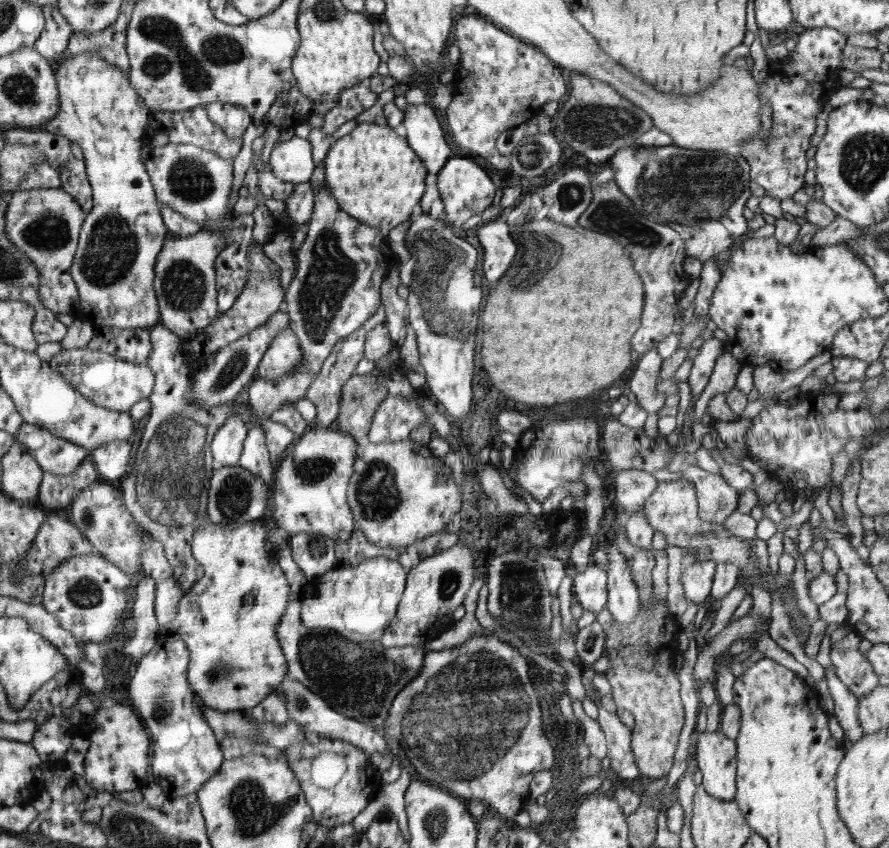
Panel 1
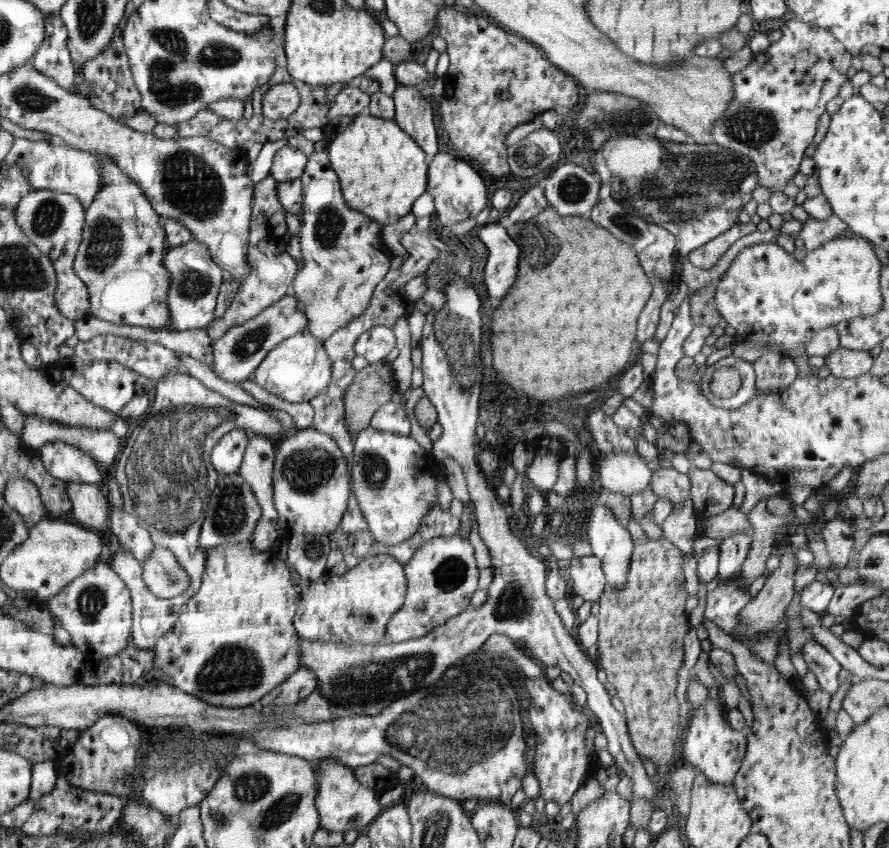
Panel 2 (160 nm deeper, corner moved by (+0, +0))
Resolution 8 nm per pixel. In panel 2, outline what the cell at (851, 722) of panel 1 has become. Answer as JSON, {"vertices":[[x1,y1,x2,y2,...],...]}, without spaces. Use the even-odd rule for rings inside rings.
{"vertices":[[808,640,803,645,803,658,816,676,823,692,833,696,839,689,841,664,820,643]]}

